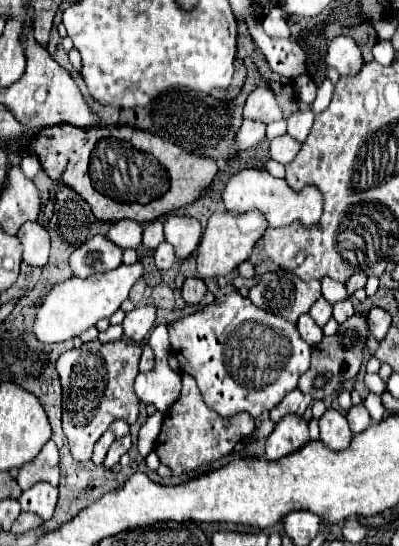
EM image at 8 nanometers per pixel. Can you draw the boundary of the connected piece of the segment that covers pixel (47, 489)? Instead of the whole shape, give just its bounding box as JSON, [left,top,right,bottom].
[19,483,57,519]

